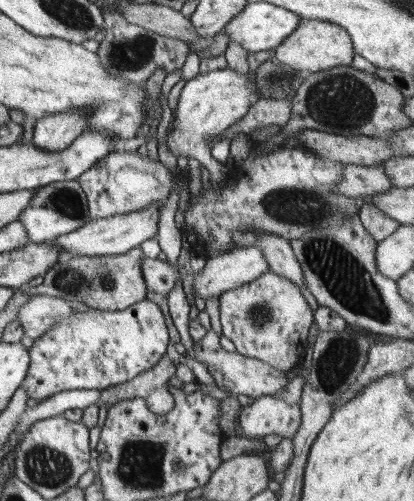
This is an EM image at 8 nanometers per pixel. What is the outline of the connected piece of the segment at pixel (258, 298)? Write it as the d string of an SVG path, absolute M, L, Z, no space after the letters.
M267 272L241 288L221 294L221 334L233 342L237 354L257 358L279 372L289 372L301 362L315 312L295 286L287 278Z

